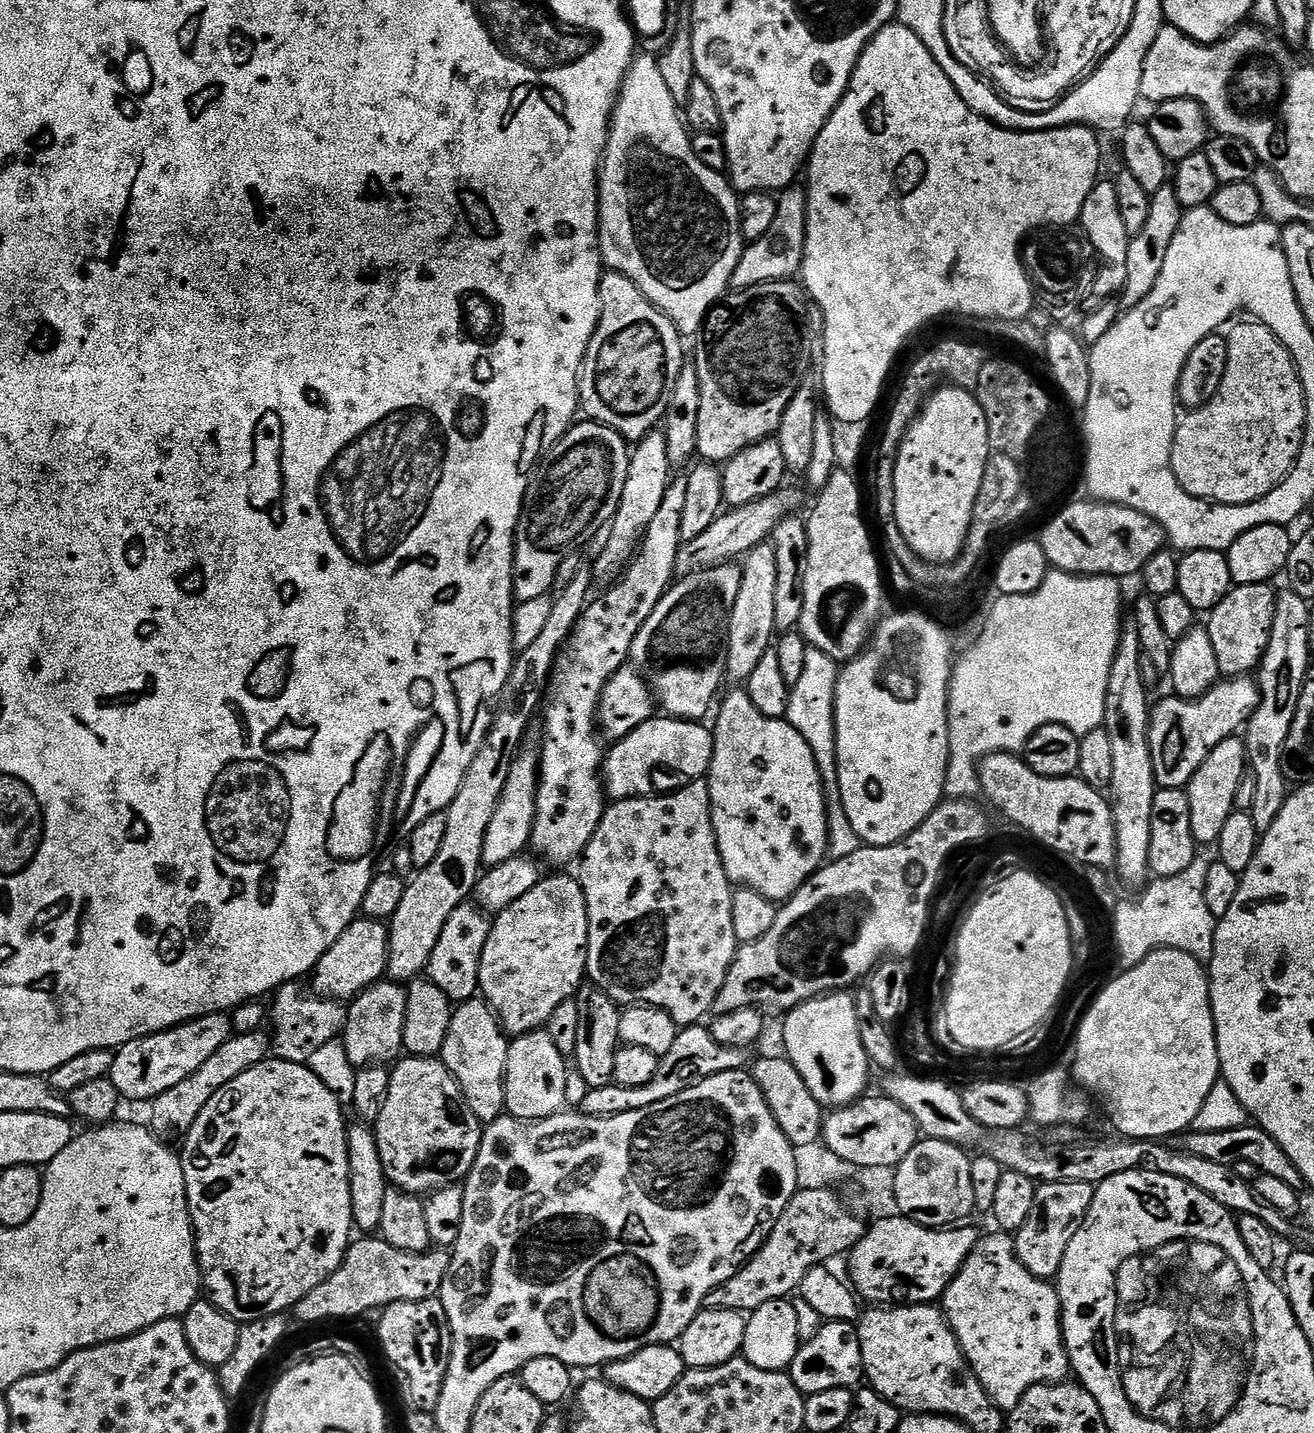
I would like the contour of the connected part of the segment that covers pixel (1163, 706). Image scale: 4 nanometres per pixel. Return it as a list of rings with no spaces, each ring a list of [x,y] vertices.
[[[1251,675],[1233,676],[1221,679],[1202,699],[1181,700],[1175,694],[1169,697],[1151,709],[1152,721],[1148,727],[1150,754],[1160,788],[1187,789],[1198,766],[1206,762],[1208,752],[1247,725],[1260,704],[1260,686]]]

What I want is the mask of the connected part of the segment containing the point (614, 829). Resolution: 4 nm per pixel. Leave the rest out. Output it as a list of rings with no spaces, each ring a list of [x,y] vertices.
[[[696,778],[685,788],[677,792],[668,792],[665,796],[649,794],[647,796],[630,796],[626,800],[609,803],[604,809],[602,822],[598,822],[598,830],[590,838],[584,848],[584,855],[578,861],[578,879],[582,886],[582,894],[586,894],[586,914],[588,915],[588,966],[586,976],[597,988],[601,988],[618,1006],[635,1006],[645,1004],[651,1008],[661,1008],[674,1018],[680,1028],[691,1028],[699,1025],[704,1015],[712,1012],[714,1002],[726,982],[726,974],[736,957],[738,941],[734,934],[734,910],[732,909],[732,893],[734,885],[728,879],[722,866],[722,854],[718,850],[718,842],[712,825],[712,803],[707,779]]]

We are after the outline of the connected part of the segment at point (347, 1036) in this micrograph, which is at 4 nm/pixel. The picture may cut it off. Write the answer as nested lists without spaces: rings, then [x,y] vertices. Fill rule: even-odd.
[[[385,978],[379,984],[371,984],[361,996],[347,1005],[348,1021],[345,1023],[342,1039],[350,1062],[357,1069],[384,1066],[389,1063],[387,1060],[395,1061],[401,1055],[404,1046],[407,997],[408,993],[403,983]]]

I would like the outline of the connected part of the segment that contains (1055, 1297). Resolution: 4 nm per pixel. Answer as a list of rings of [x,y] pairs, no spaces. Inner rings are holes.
[[[999,1230],[993,1231],[993,1236],[981,1235],[980,1240],[974,1246],[974,1250],[966,1258],[966,1262],[958,1270],[958,1274],[950,1282],[950,1286],[942,1297],[942,1311],[948,1320],[948,1325],[952,1327],[952,1332],[956,1335],[956,1340],[960,1348],[964,1351],[964,1356],[968,1359],[968,1364],[972,1368],[973,1374],[978,1378],[978,1382],[986,1390],[986,1394],[996,1403],[1001,1410],[1011,1410],[1018,1406],[1020,1399],[1035,1384],[1058,1384],[1067,1381],[1070,1376],[1070,1365],[1068,1362],[1068,1352],[1064,1349],[1064,1331],[1060,1329],[1060,1293],[1055,1283],[1038,1278],[1022,1266],[1022,1262],[1016,1253],[1016,1241],[1011,1235]]]

